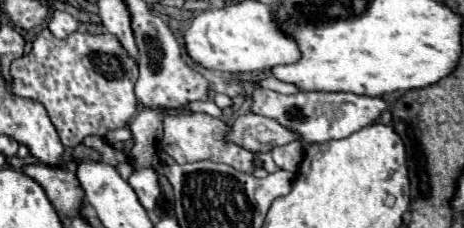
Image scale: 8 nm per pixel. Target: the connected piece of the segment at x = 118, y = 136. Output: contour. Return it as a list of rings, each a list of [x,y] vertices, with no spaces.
[[[127,127],[109,131],[103,138],[110,145],[132,139],[133,135]]]

